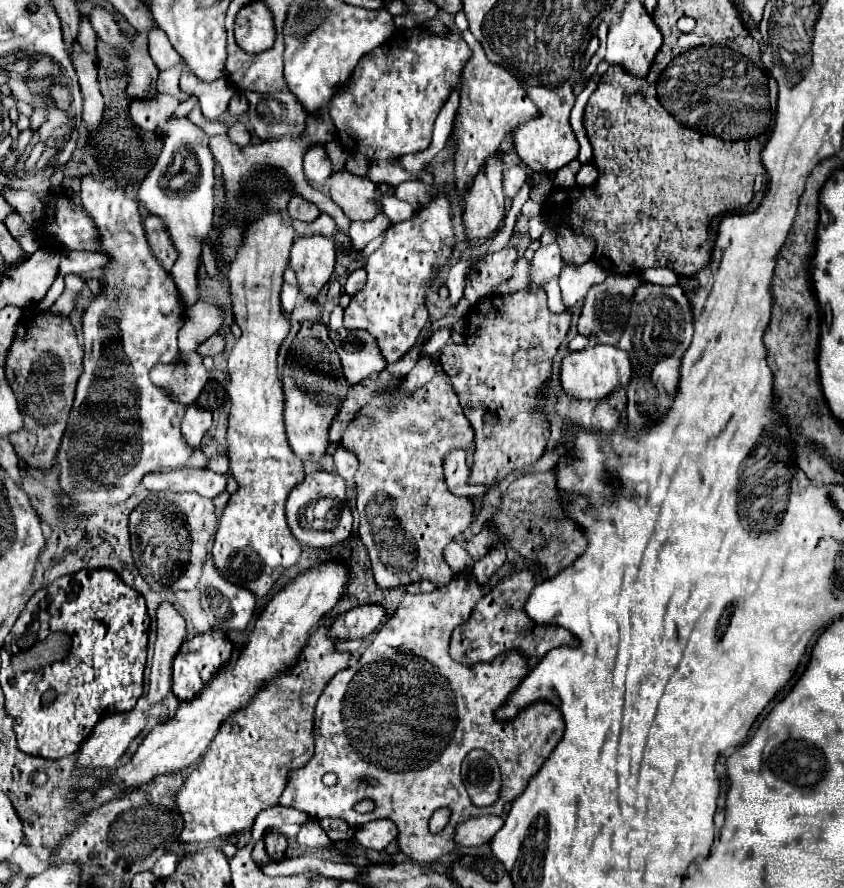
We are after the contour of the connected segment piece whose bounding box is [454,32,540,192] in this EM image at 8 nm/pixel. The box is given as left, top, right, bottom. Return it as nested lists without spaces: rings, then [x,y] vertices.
[[[462,32],[462,38],[472,50],[472,58],[464,66],[460,108],[454,122],[454,148],[456,148],[456,186],[460,192],[468,190],[480,162],[488,154],[496,152],[506,136],[510,136],[520,124],[540,118],[538,106],[526,96],[526,90],[518,76],[514,76],[504,66],[498,66],[486,58],[482,44],[472,36],[472,32]]]

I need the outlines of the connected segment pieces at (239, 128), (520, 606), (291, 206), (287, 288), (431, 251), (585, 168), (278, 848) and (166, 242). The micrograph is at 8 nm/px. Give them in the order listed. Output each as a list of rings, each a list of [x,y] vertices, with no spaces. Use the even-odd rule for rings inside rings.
[[[236,122],[232,128],[228,128],[228,134],[230,134],[232,142],[236,142],[238,146],[250,144],[250,132],[246,130],[246,126],[242,122]]]
[[[532,566],[528,570],[512,574],[510,578],[500,582],[500,586],[496,586],[496,590],[486,594],[484,600],[480,600],[476,610],[472,612],[470,622],[466,622],[464,626],[460,626],[454,632],[452,642],[450,642],[450,656],[466,666],[472,666],[478,662],[490,662],[498,654],[502,654],[504,650],[510,650],[510,648],[520,648],[526,656],[540,660],[552,648],[578,646],[576,636],[572,632],[568,632],[566,628],[554,626],[554,624],[540,626],[534,620],[530,620],[530,616],[524,612],[526,598],[534,590],[538,578],[542,578],[542,572],[538,566]]]
[[[298,194],[290,198],[286,210],[288,210],[288,214],[290,214],[294,220],[300,220],[300,222],[312,222],[312,220],[318,218],[318,214],[320,214],[312,202],[308,202],[306,198],[302,198],[302,196],[298,196]]]
[[[290,284],[282,286],[280,300],[282,300],[282,308],[286,314],[290,314],[294,310],[294,306],[298,304],[298,296],[300,296],[300,290],[296,286],[290,286]]]
[[[440,188],[432,196],[428,206],[420,208],[420,212],[416,212],[410,220],[400,222],[400,224],[392,224],[384,234],[382,246],[366,262],[368,282],[360,292],[356,292],[352,296],[352,302],[346,308],[344,326],[348,330],[368,330],[378,340],[378,346],[388,362],[398,362],[416,344],[420,330],[424,328],[424,324],[428,320],[428,310],[426,310],[424,298],[432,286],[432,280],[436,278],[436,270],[450,260],[452,250],[454,250],[456,236],[454,236],[452,218],[454,218],[454,212],[452,212],[450,202],[446,198],[446,190]]]
[[[593,164],[582,165],[576,179],[577,185],[581,187],[592,186],[598,178],[598,171]]]
[[[270,832],[266,836],[266,854],[268,854],[268,858],[272,862],[280,862],[280,860],[286,858],[286,854],[284,854],[286,852],[286,846],[288,846],[288,840],[282,834]]]
[[[146,216],[144,230],[146,230],[146,238],[148,238],[152,254],[160,260],[162,268],[166,272],[170,272],[174,262],[176,262],[176,258],[178,258],[178,252],[172,246],[168,234],[164,232],[164,224],[160,224],[160,218],[156,218],[156,216]]]

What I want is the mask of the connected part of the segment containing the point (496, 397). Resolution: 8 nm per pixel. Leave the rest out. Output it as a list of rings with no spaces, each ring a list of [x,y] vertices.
[[[532,284],[528,290],[514,294],[492,294],[470,308],[464,324],[464,344],[446,344],[440,350],[440,364],[454,386],[468,422],[476,432],[476,450],[472,464],[472,484],[494,486],[510,476],[516,468],[532,466],[544,452],[550,436],[550,418],[542,412],[544,390],[552,376],[552,358],[570,330],[570,312],[552,314],[546,304],[546,292]]]

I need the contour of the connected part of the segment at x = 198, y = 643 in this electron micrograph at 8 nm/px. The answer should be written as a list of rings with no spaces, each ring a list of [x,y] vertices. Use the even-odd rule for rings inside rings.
[[[212,630],[208,634],[198,634],[198,636],[186,640],[174,658],[174,676],[172,676],[174,678],[174,684],[172,684],[174,696],[180,698],[182,702],[196,698],[204,690],[204,686],[214,678],[214,674],[230,660],[230,654],[232,654],[232,644],[226,638],[226,634],[220,634],[220,630]]]

